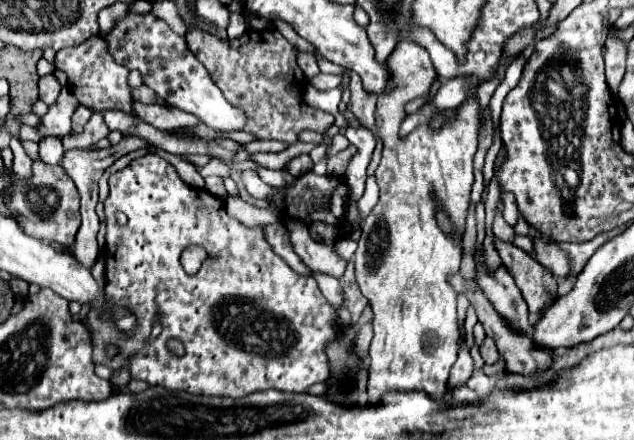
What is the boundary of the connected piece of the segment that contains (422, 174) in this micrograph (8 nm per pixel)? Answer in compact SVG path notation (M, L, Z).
M402 39L394 53L388 57L388 69L392 73L394 89L388 95L378 97L376 125L382 137L384 149L376 169L376 183L380 185L380 201L372 213L360 223L362 235L354 253L356 279L362 295L370 301L374 311L374 339L370 345L370 381L368 403L380 403L388 391L424 391L432 401L440 401L446 393L448 373L458 355L458 319L456 319L456 291L448 283L448 275L460 269L462 249L460 237L448 237L440 231L436 221L436 209L442 209L454 227L454 233L464 231L466 213L470 205L470 189L474 183L474 155L478 149L478 101L472 89L468 99L460 105L460 119L452 119L440 131L432 131L430 125L418 127L408 137L398 139L398 127L406 117L404 105L416 97L428 93L438 79L428 53L412 41Z

